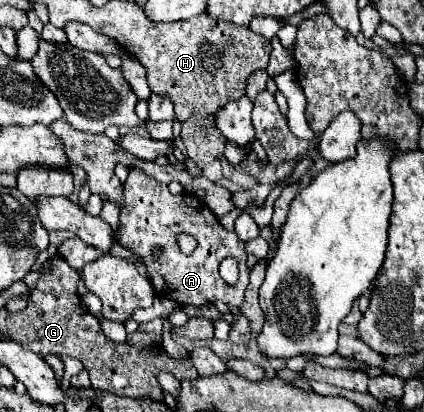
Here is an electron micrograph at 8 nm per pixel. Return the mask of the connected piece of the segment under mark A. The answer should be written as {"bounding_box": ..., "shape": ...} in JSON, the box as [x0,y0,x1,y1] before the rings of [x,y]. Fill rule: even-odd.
{"bounding_box":[120,167,248,307],"shape":[[[132,167],[128,173],[128,181],[124,183],[124,199],[126,207],[120,209],[120,245],[144,259],[150,283],[158,297],[172,299],[180,305],[204,305],[214,301],[222,301],[234,307],[242,305],[244,291],[248,287],[244,241],[240,241],[234,231],[226,231],[202,199],[190,193],[172,195],[168,185],[162,187],[156,179],[148,177],[138,167]],[[180,233],[192,235],[198,241],[192,255],[180,253]],[[224,257],[234,257],[238,261],[240,277],[234,285],[226,285],[218,275],[218,265]]]}

